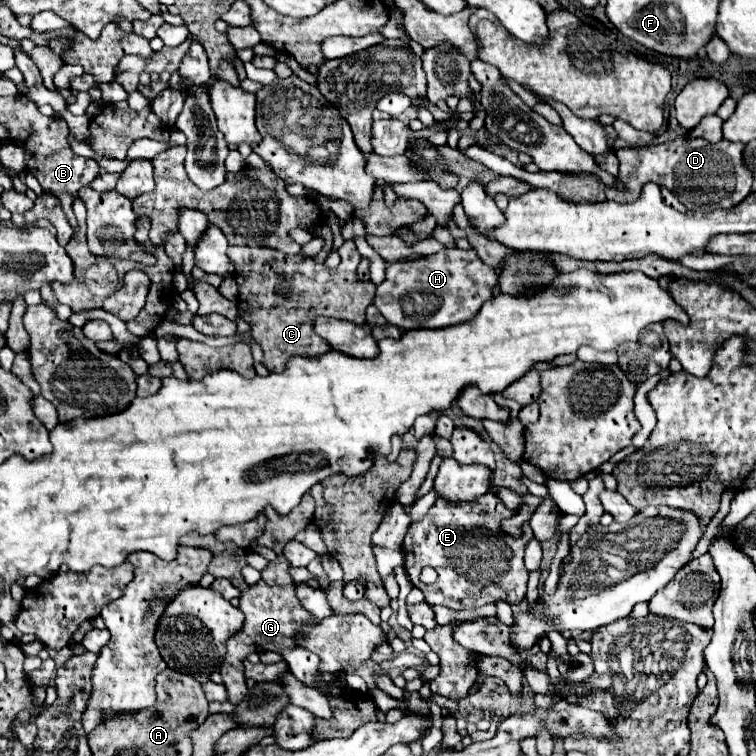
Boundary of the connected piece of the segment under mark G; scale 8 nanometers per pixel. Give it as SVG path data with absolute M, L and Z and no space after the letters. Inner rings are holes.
M283 554L277 556L277 560L269 562L267 568L261 570L261 580L255 586L249 586L241 600L239 600L239 608L245 614L245 622L243 628L227 642L227 654L221 662L221 678L223 684L227 688L227 700L237 706L243 696L247 694L247 686L243 680L243 666L241 666L241 658L245 658L251 652L263 652L263 650L273 650L279 652L281 648L295 648L295 634L297 630L301 630L305 624L305 620L313 618L307 610L301 608L297 596L295 596L295 586L293 580L289 576L289 564L283 558Z

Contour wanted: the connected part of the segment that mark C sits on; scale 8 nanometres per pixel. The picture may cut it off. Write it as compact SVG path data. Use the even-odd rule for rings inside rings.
M351 240L343 242L341 246L341 264L335 270L329 270L325 264L315 262L313 258L307 258L303 254L299 256L287 256L279 250L273 248L249 248L249 246L229 246L227 256L235 264L235 280L239 286L239 298L237 298L237 318L245 320L251 330L253 338L263 350L263 364L267 370L281 372L285 366L285 360L289 356L321 356L329 350L329 344L321 340L313 332L313 320L317 316L329 316L329 318L339 318L355 324L365 324L365 310L367 306L373 304L375 298L375 284L363 282L357 278L357 264L361 260L355 244Z

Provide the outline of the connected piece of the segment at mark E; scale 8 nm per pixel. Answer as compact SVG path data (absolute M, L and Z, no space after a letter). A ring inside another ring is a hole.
M439 498L423 520L411 522L401 552L405 556L405 570L411 582L421 588L429 604L441 604L453 610L479 608L505 600L519 604L527 592L527 568L523 564L525 544L533 536L527 522L521 524L523 534L513 538L501 530L501 520L513 516L511 510L497 502L475 500L475 502L449 502ZM483 548L483 550L471 550ZM425 566L435 568L439 574L437 582L419 582Z

